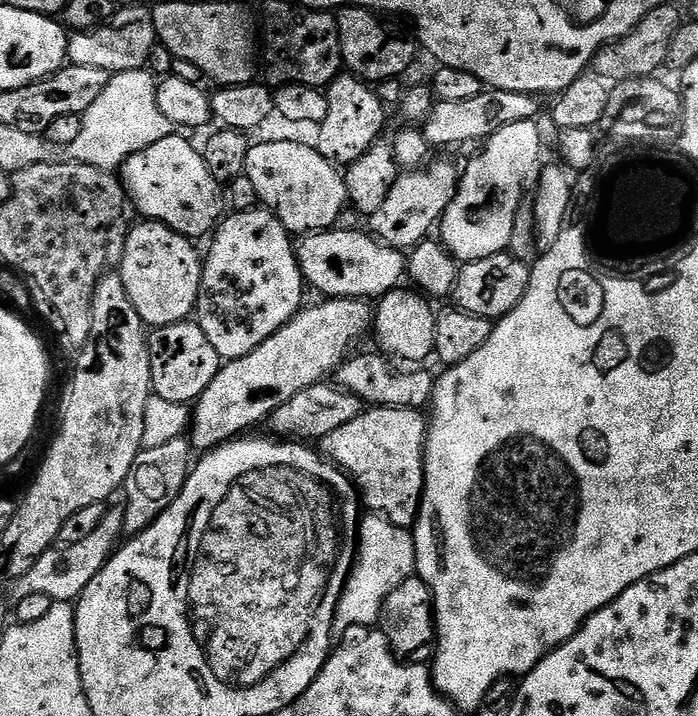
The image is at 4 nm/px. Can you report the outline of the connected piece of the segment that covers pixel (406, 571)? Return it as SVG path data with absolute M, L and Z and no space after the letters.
M365 515L358 525L354 559L356 565L344 584L344 593L339 593L336 601L334 628L340 634L350 628L370 628L379 621L382 602L416 572L416 537L409 529L394 526L385 516Z

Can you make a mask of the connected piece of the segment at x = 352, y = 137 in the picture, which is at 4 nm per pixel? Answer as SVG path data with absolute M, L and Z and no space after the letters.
M341 74L328 85L328 113L318 126L320 132L314 139L315 148L337 166L358 162L381 139L386 105L379 100L375 87L358 76Z

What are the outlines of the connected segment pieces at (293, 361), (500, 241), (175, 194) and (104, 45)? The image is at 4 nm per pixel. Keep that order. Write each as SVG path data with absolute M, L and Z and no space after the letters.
M328 298L320 303L324 304L301 307L296 317L266 338L262 346L221 367L214 382L206 386L192 408L190 443L197 453L210 452L255 429L252 428L255 424L263 425L272 412L290 402L298 390L306 390L306 386L331 377L349 359L352 343L362 339L364 331L368 332L373 323L373 305L364 300L339 298Z
M535 120L502 126L502 130L495 132L481 148L484 149L462 168L454 198L438 225L444 248L460 262L490 258L509 251L514 218L526 200L524 191L528 184L535 185L539 181L542 171L542 147Z
M173 134L162 138L162 142L154 142L154 146L146 146L138 154L134 154L124 163L122 179L128 197L132 199L132 206L144 220L154 220L164 224L170 230L189 238L196 236L207 237L222 219L222 188L208 169L201 149L195 148L188 140L183 140L180 134Z
M121 7L110 23L89 32L72 32L68 37L68 60L78 66L94 66L110 74L144 68L151 61L152 49L157 47L152 8Z

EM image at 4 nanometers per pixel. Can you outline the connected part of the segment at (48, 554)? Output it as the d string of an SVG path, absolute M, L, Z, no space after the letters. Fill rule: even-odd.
M109 507L107 511L105 511L98 530L94 530L94 534L82 538L82 542L53 546L45 550L45 552L32 563L30 570L26 570L26 574L23 578L11 585L11 595L15 597L16 600L21 600L22 598L26 598L26 594L48 592L50 588L50 595L53 601L75 602L79 600L81 594L86 590L86 586L90 586L90 582L94 582L96 575L104 569L104 563L108 561L113 552L116 551L123 535L123 528L123 507ZM48 580L52 580L52 588L48 586Z

